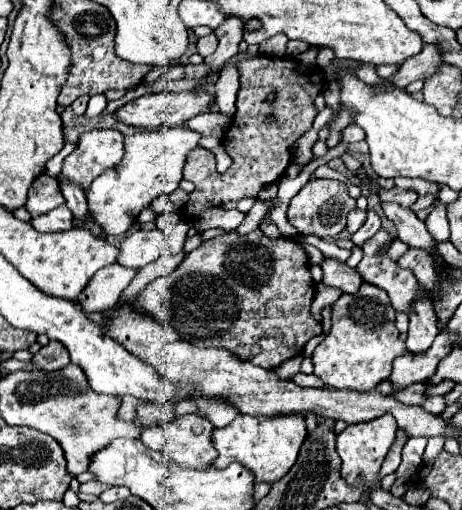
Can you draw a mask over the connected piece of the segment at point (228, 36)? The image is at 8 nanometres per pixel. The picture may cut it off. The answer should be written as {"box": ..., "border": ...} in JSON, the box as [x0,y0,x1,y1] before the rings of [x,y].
{"box":[205,18,243,74],"border":[[[227,18],[215,30],[215,36],[219,40],[219,46],[217,46],[217,50],[211,56],[205,58],[205,64],[211,66],[207,74],[219,74],[223,64],[239,52],[237,46],[243,40],[243,22],[239,22],[235,18]]]}

